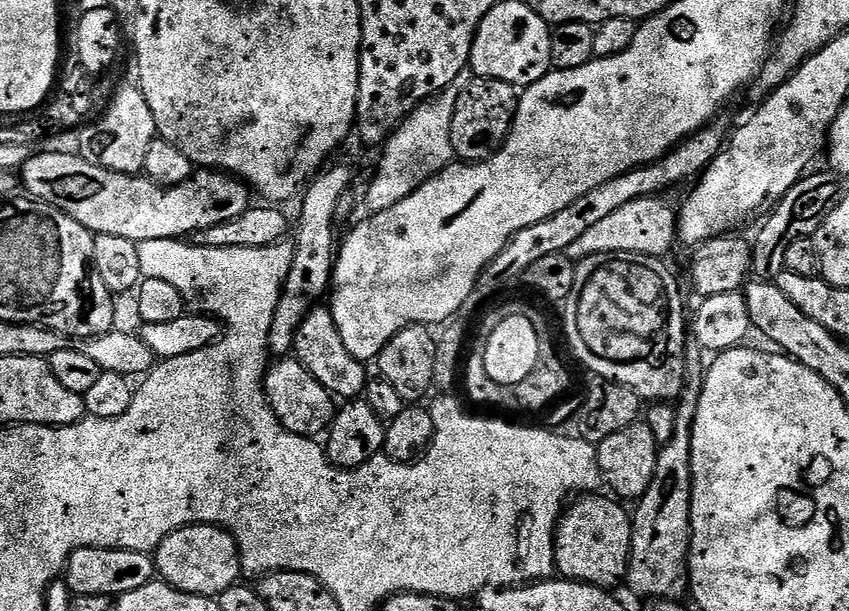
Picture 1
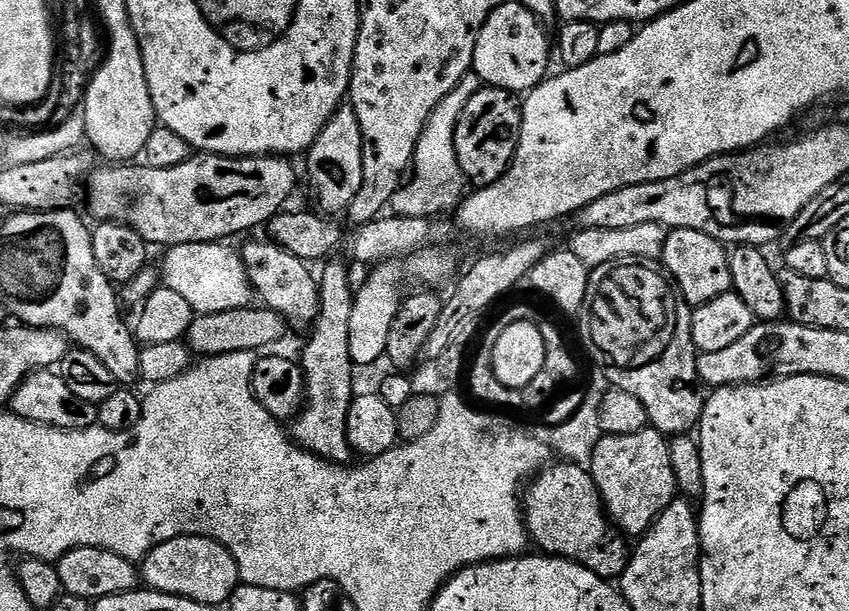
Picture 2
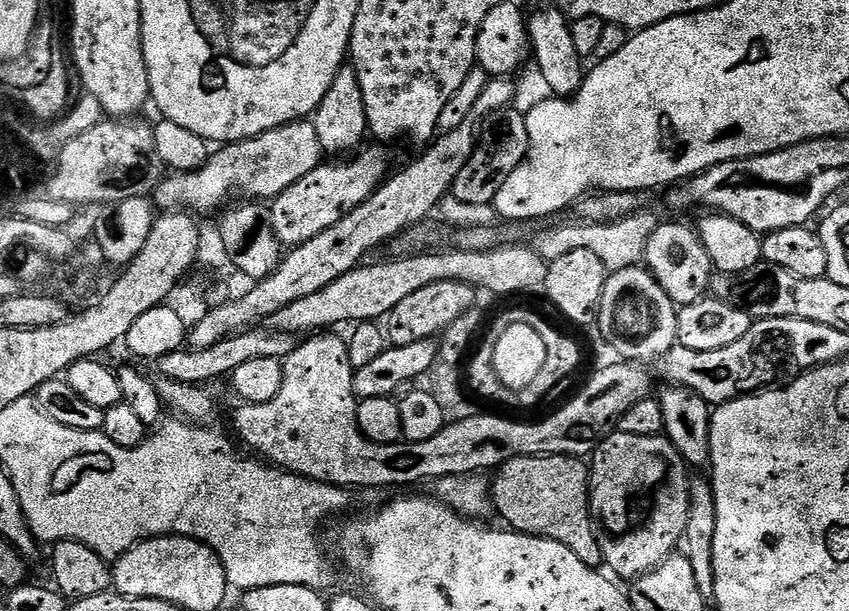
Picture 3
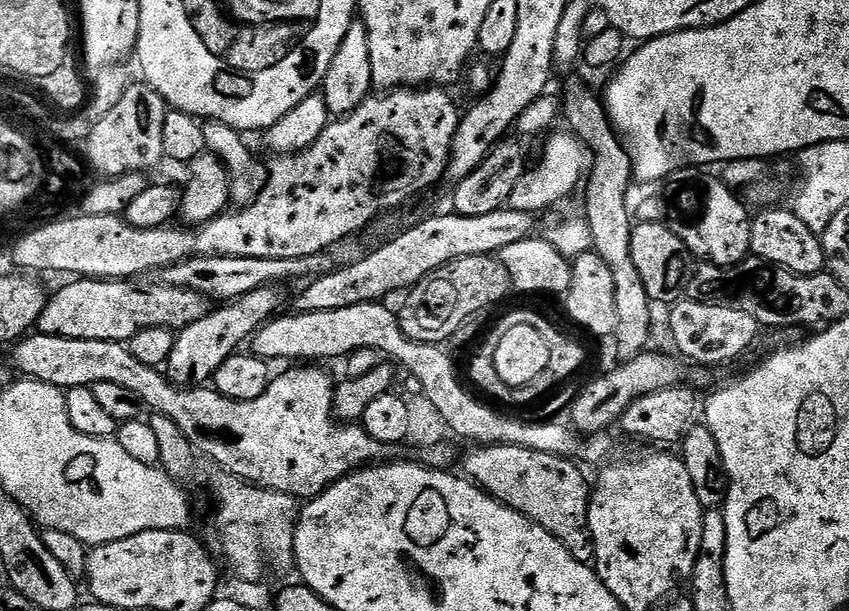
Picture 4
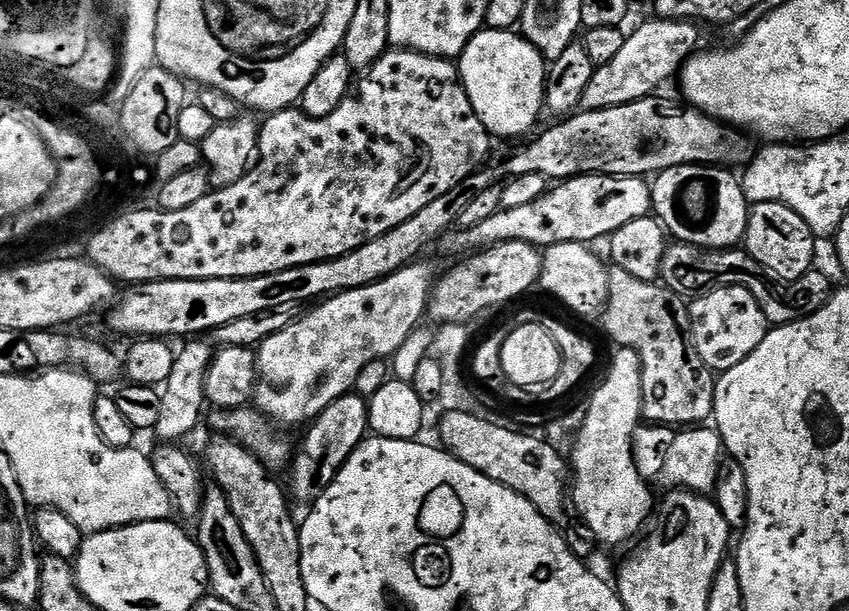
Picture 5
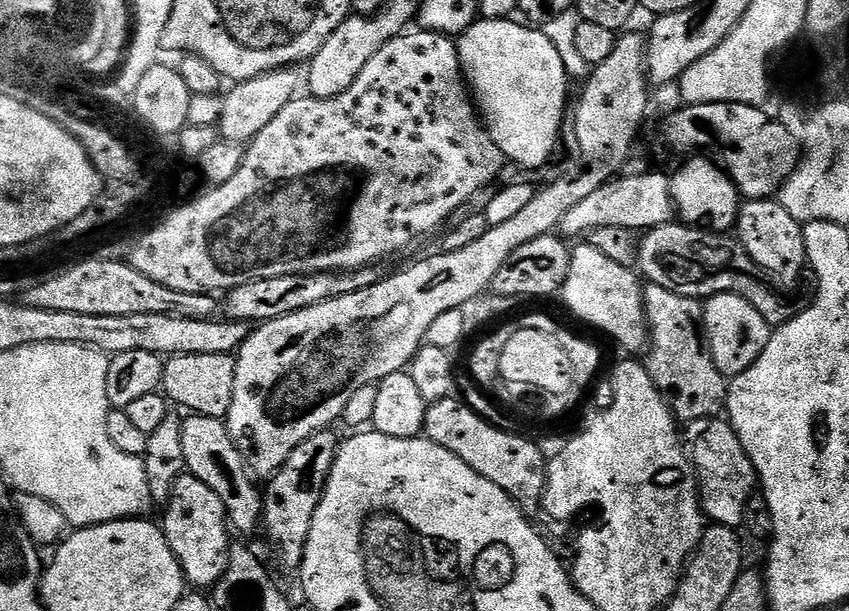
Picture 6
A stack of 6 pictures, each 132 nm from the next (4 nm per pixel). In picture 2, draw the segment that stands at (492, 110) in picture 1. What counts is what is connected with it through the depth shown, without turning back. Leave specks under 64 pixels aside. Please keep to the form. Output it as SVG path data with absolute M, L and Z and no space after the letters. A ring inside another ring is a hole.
M482 86L470 98L458 118L457 132L454 134L458 165L464 171L465 181L472 183L473 180L473 185L487 186L504 177L516 156L523 117L522 100L517 93Z

